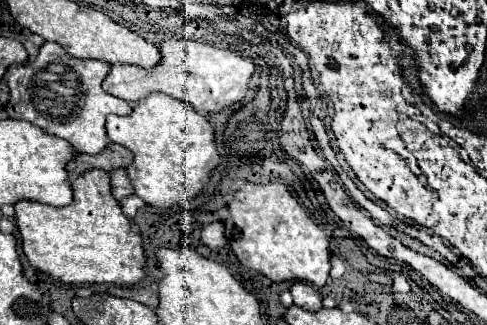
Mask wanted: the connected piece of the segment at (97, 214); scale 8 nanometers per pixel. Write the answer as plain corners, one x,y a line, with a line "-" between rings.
88,171
72,181
74,201
68,207
48,207
44,203
16,203
16,223
22,235
24,255
30,265
62,283
114,283
134,285
146,277
146,253
142,237
132,229
112,195
106,171

